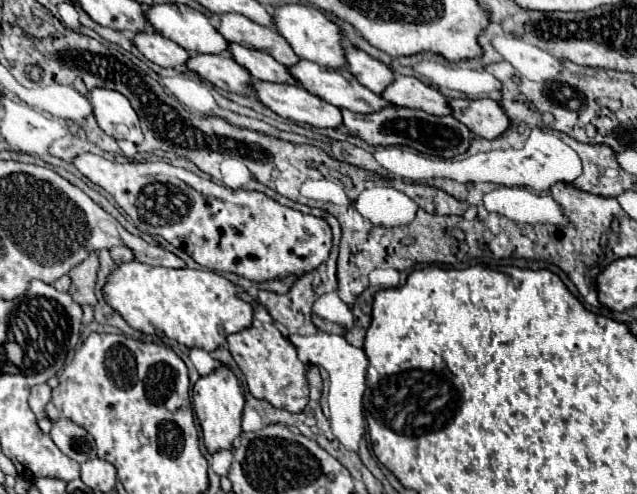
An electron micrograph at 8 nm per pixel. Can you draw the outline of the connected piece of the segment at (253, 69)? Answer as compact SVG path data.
M227 44L227 52L229 56L243 66L253 78L257 80L267 80L267 82L289 82L295 84L293 78L289 78L287 66L279 64L273 56L261 52L261 50L253 50L253 48L245 48L241 44Z

